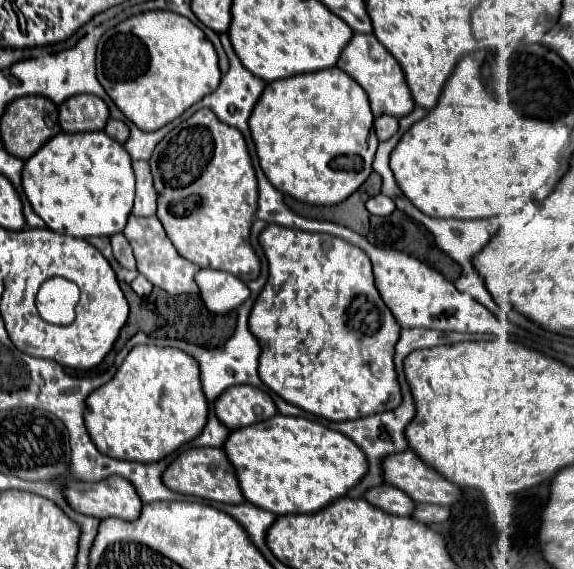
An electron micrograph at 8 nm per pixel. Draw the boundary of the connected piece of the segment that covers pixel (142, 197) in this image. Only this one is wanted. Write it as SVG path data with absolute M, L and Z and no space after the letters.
M133 162L133 170L137 176L137 198L133 206L133 214L137 216L153 216L157 212L157 192L153 186L151 168L147 162Z

